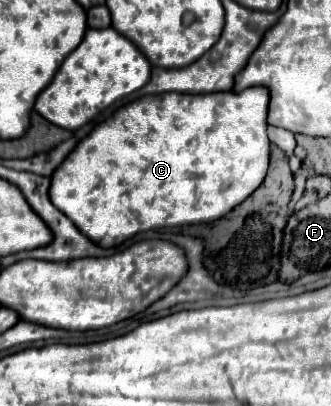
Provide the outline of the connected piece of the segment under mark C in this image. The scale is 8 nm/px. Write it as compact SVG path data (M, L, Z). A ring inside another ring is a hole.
M252 86L242 90L240 94L228 90L228 92L210 92L210 94L182 94L182 92L166 92L166 94L152 94L142 96L124 108L120 108L112 118L98 124L70 154L68 158L56 168L52 174L52 186L50 186L50 200L58 210L62 210L78 228L82 234L86 234L94 244L102 248L114 248L132 238L138 232L146 232L150 228L168 228L168 226L184 226L184 224L202 224L202 222L214 222L222 216L226 216L238 202L244 202L266 178L268 162L270 162L270 140L266 136L266 116L268 116L268 102L270 92L266 86Z

